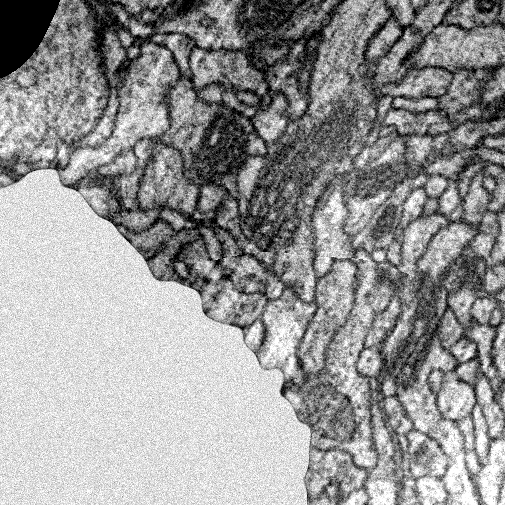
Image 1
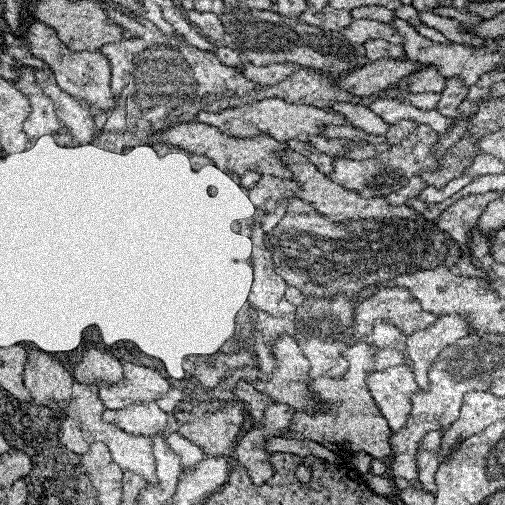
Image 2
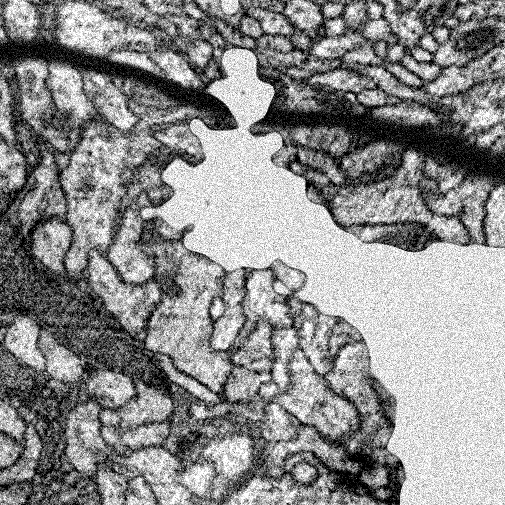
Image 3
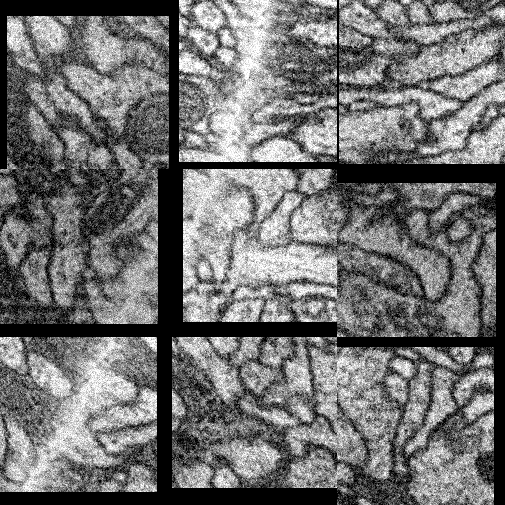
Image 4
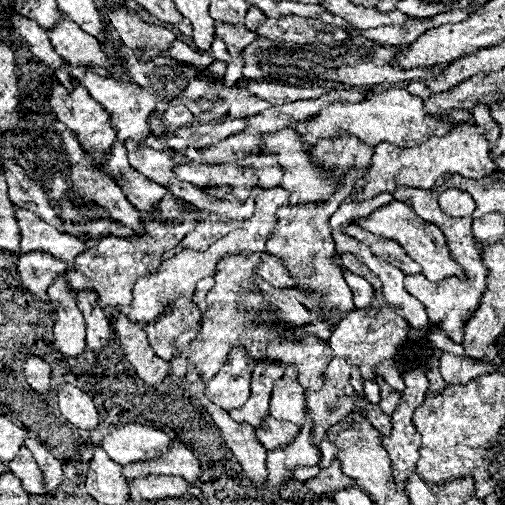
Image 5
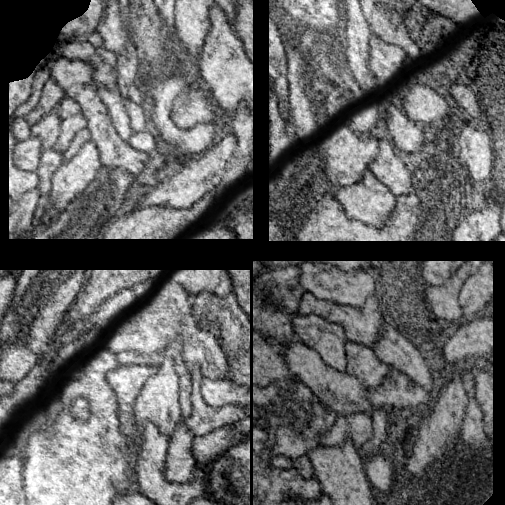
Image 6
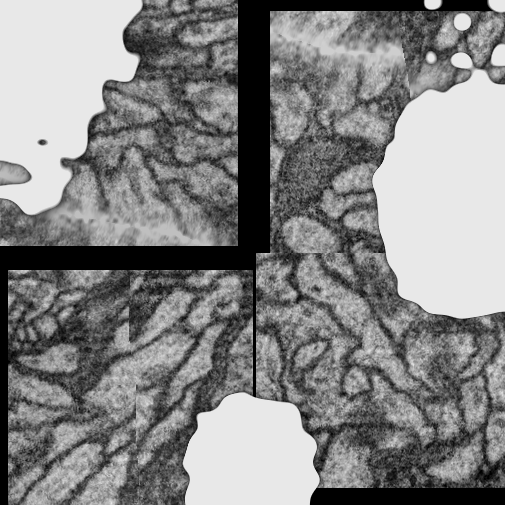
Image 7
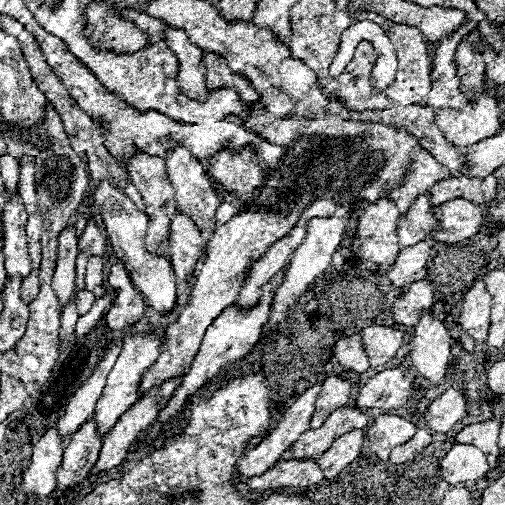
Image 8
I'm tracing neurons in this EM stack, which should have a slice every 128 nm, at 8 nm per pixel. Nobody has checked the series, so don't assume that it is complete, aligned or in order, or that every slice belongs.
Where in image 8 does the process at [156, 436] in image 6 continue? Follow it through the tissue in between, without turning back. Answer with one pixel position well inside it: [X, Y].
[273, 9]

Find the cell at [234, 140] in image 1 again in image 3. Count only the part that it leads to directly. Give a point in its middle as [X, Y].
[314, 333]

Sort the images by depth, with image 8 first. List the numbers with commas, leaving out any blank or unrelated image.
8, 7, 6, 5, 4, 3, 2, 1

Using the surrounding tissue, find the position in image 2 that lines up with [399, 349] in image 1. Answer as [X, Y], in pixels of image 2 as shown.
[254, 41]

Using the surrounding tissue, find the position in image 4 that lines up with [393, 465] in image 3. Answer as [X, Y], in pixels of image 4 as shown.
[383, 478]

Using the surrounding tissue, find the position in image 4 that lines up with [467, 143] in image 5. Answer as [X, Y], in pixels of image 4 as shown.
[483, 149]

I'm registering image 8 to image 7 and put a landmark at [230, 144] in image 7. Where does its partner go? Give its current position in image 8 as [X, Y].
[179, 247]

